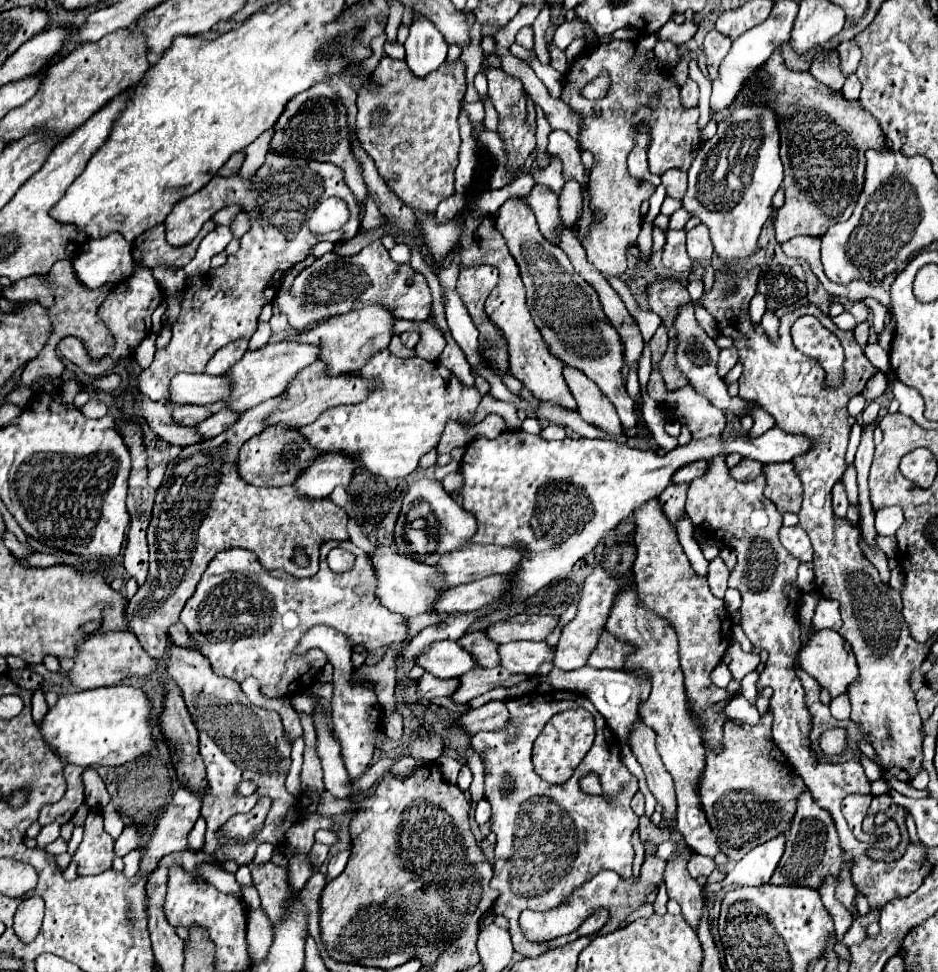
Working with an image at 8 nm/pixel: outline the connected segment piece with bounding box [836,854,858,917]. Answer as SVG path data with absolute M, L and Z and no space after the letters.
M850 854L844 856L844 865L842 865L842 869L840 869L840 883L838 883L838 887L836 887L836 899L856 917L858 911L852 907L852 899L854 899L854 895L856 895L856 889L854 889L851 879L851 858Z

